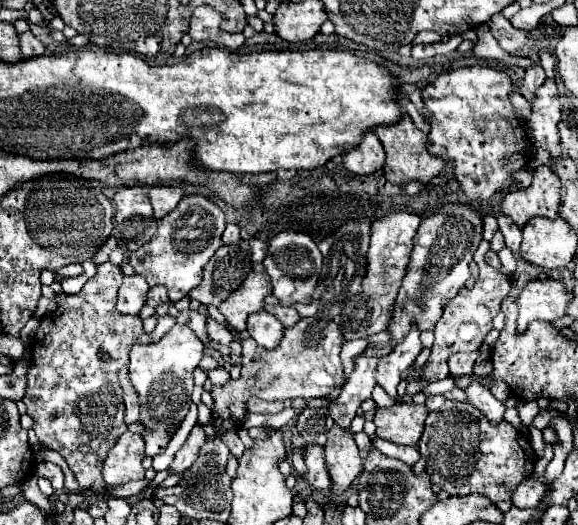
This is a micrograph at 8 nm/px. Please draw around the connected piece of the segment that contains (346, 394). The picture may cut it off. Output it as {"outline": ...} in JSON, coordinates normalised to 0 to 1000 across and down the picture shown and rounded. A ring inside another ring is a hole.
{"outline":[[[616,678],[616,701],[606,712],[606,720],[599,724],[588,754],[567,770],[571,792],[592,819],[606,815],[612,792],[619,789],[623,770],[644,754],[651,690],[654,690],[654,682]]]}

